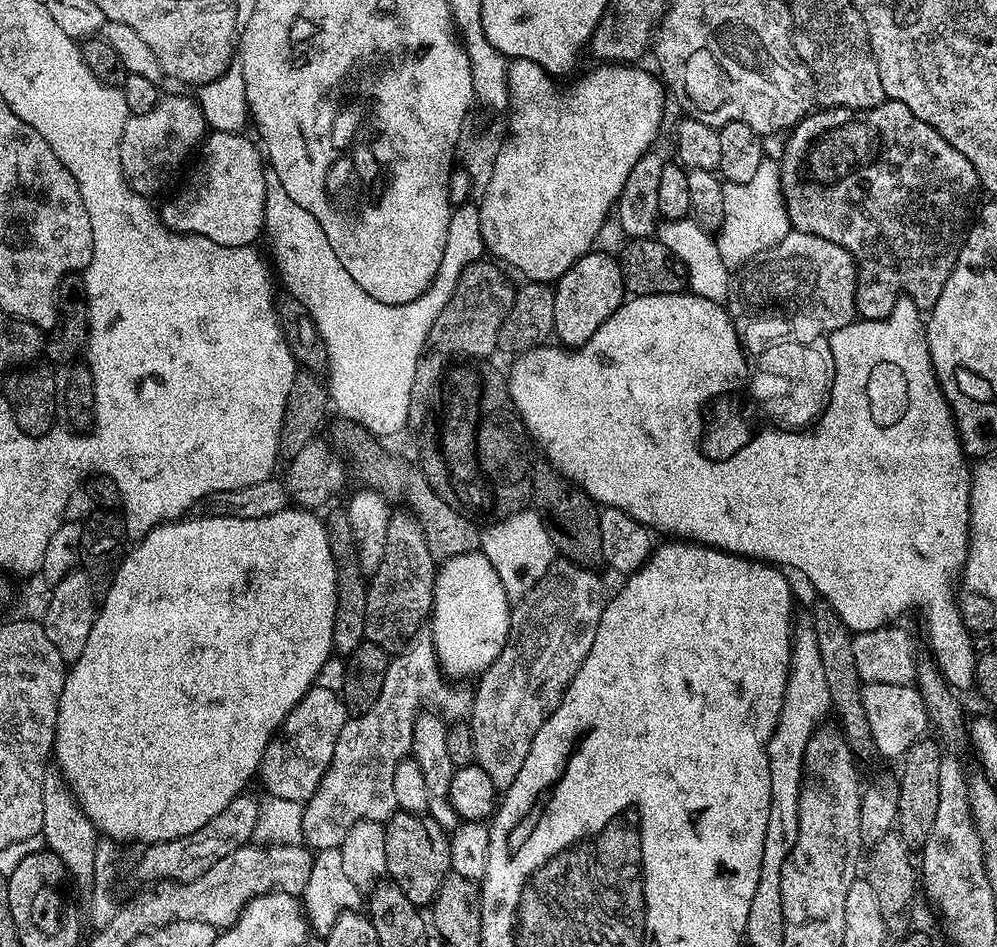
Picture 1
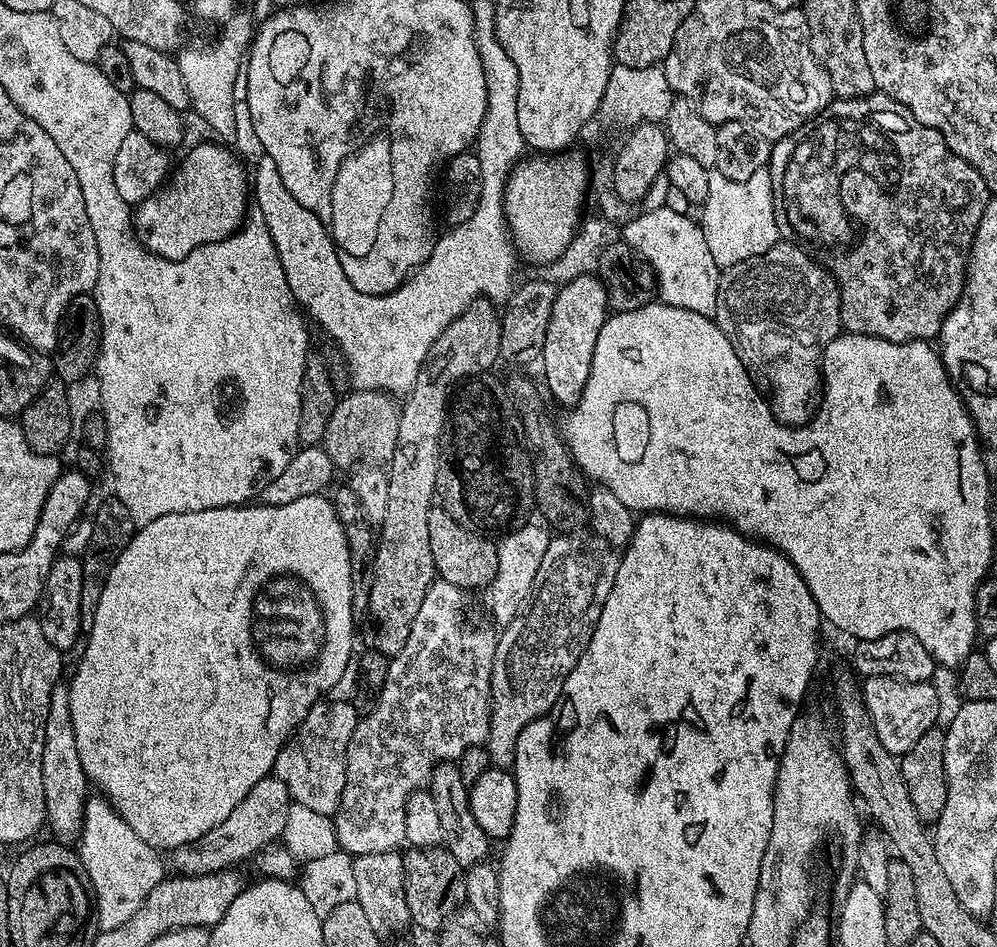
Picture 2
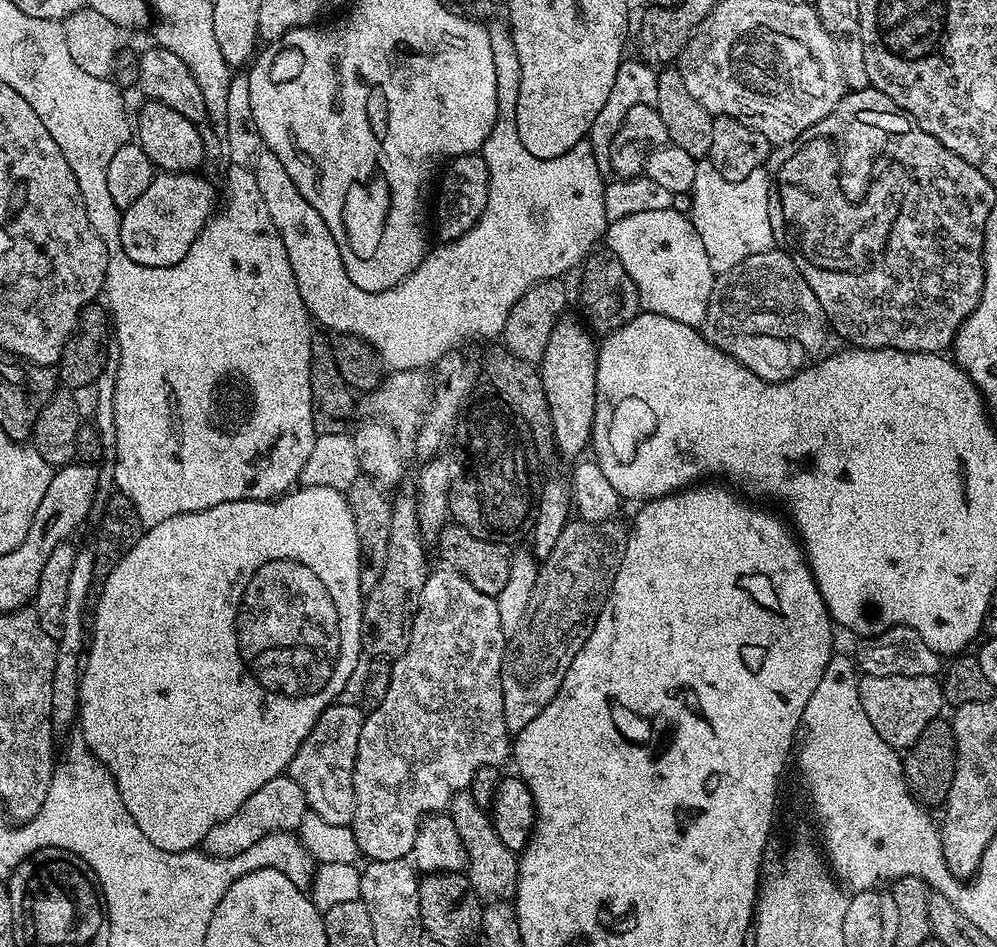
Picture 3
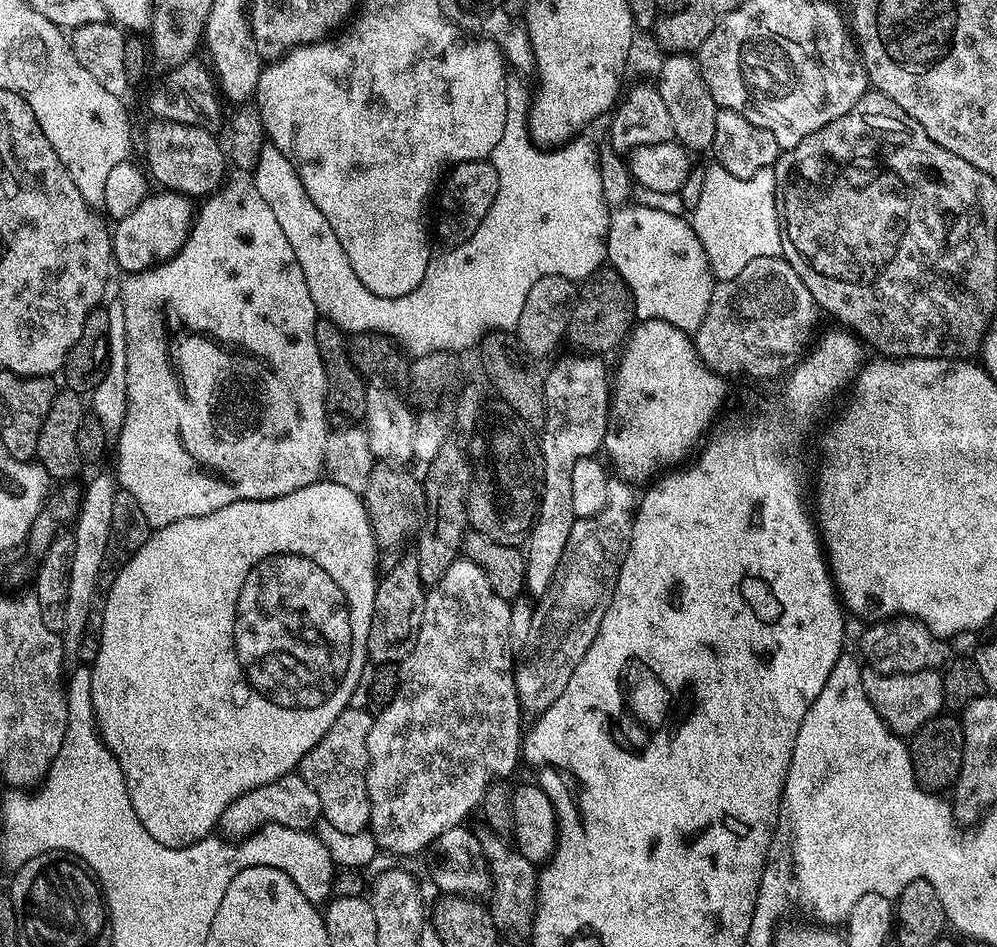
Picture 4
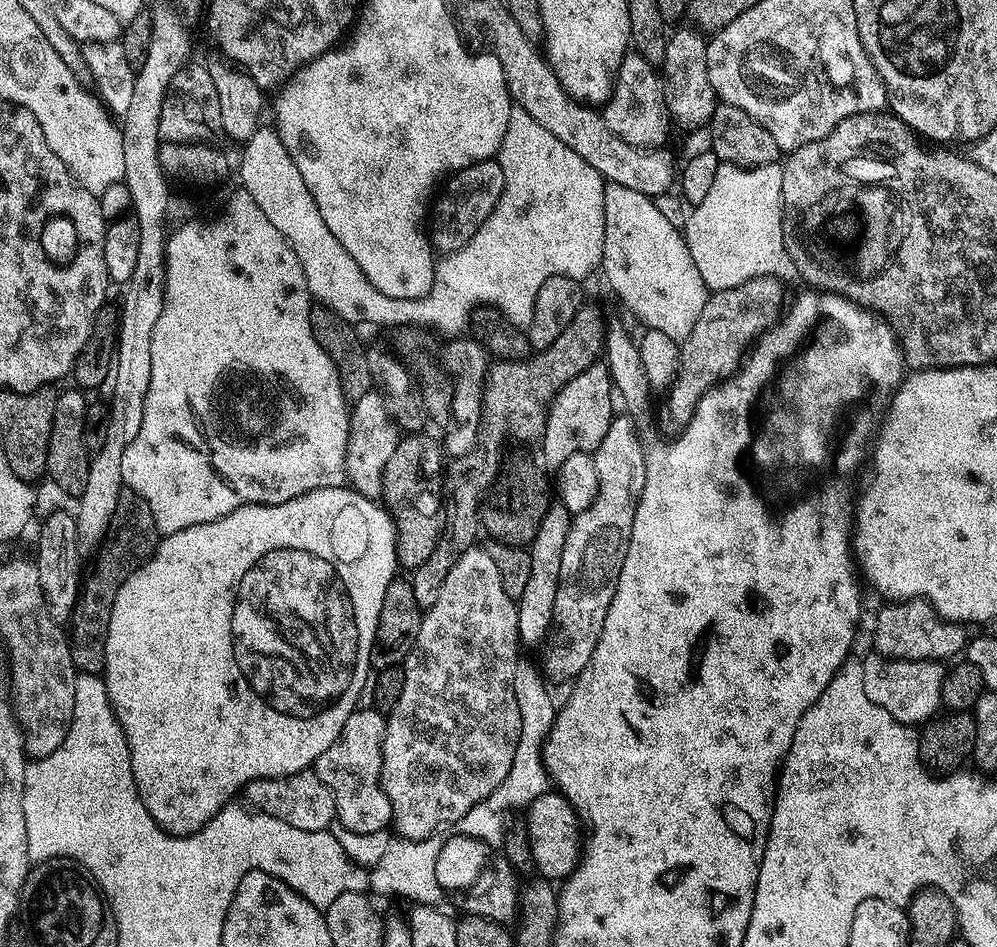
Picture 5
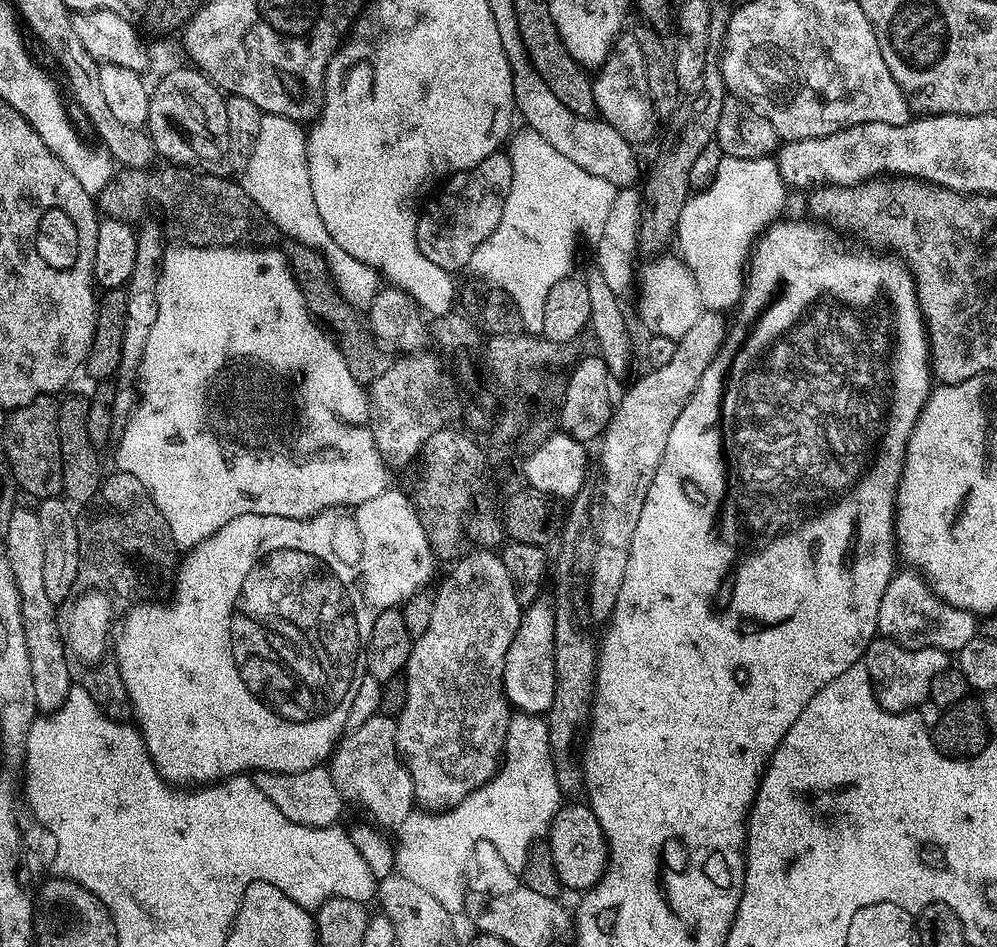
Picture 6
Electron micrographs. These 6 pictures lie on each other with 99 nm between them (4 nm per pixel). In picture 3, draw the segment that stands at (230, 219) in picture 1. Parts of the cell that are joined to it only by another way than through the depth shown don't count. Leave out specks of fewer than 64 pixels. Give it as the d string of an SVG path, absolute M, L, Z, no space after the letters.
M161 171L153 175L150 186L136 199L132 205L123 209L119 217L120 241L126 258L138 262L141 266L154 266L165 268L182 262L188 256L193 242L198 238L200 231L212 219L218 207L218 188L215 188L199 171L166 172Z

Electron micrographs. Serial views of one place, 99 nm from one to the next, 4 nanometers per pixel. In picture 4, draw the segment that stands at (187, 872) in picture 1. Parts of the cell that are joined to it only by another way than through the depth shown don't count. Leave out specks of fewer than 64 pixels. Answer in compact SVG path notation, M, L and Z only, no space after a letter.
M289 774L266 786L252 788L234 802L230 802L230 806L226 806L222 814L218 828L225 837L243 838L266 824L281 824L286 827L312 830L317 827L320 819L318 794L314 794L310 782L306 782L299 774Z

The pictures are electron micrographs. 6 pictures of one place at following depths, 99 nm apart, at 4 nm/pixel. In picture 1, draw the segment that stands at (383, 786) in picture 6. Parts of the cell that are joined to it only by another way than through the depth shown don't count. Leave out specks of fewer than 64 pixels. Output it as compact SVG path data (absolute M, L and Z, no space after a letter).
M313 686L290 710L284 724L268 743L258 769L258 780L264 783L269 797L306 802L318 790L330 762L334 758L334 746L338 746L338 734L350 719L343 699L328 688Z

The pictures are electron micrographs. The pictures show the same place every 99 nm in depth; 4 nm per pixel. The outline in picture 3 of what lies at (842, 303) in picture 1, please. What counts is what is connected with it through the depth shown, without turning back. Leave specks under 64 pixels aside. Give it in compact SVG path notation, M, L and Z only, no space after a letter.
M783 250L754 254L746 258L746 262L738 262L734 270L719 273L714 280L704 324L707 325L708 339L716 347L733 356L739 364L746 366L763 380L769 380L771 384L791 380L809 363L808 356L819 357L825 351L824 339L830 336L828 319L824 316L814 290L810 290L806 278L802 278L798 266L794 266L792 257Z

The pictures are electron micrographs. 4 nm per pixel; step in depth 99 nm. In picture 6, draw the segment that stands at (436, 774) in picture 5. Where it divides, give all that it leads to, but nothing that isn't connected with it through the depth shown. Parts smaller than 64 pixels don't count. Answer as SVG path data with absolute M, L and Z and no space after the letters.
M468 550L451 565L448 577L440 584L440 589L435 590L433 595L434 614L431 615L430 626L426 632L414 640L412 653L408 659L406 669L406 706L400 715L395 717L396 722L396 748L400 751L400 759L412 779L416 804L421 809L431 810L433 813L443 812L458 806L474 790L481 788L485 782L496 775L504 754L504 743L508 733L508 724L511 722L514 712L508 703L504 693L504 667L506 666L506 650L510 650L510 642L514 642L514 634L520 625L520 613L522 605L516 597L514 586L510 582L510 574L506 574L506 566L502 563L499 555L492 550Z

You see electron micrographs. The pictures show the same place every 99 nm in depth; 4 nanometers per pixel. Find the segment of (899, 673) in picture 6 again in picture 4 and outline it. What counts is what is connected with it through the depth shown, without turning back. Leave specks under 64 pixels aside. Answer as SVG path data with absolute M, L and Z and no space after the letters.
M875 670L861 671L866 698L878 710L886 726L901 738L911 737L928 720L941 715L944 708L944 677L939 671L886 674Z

